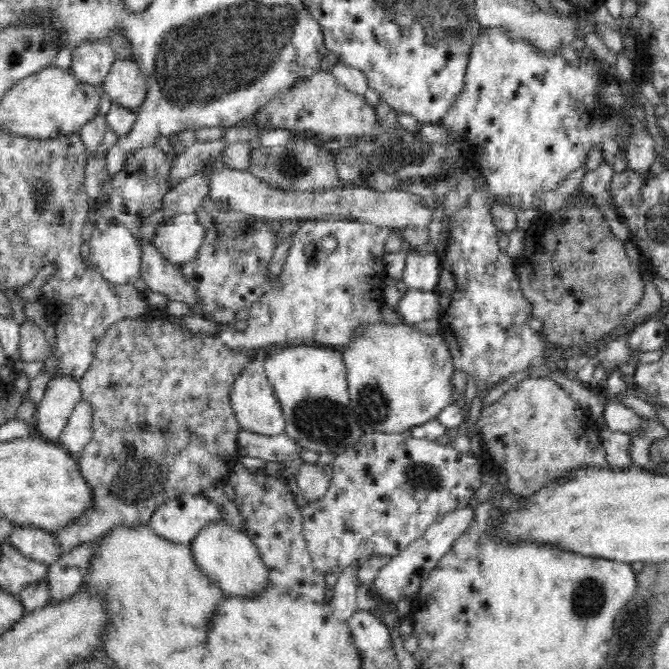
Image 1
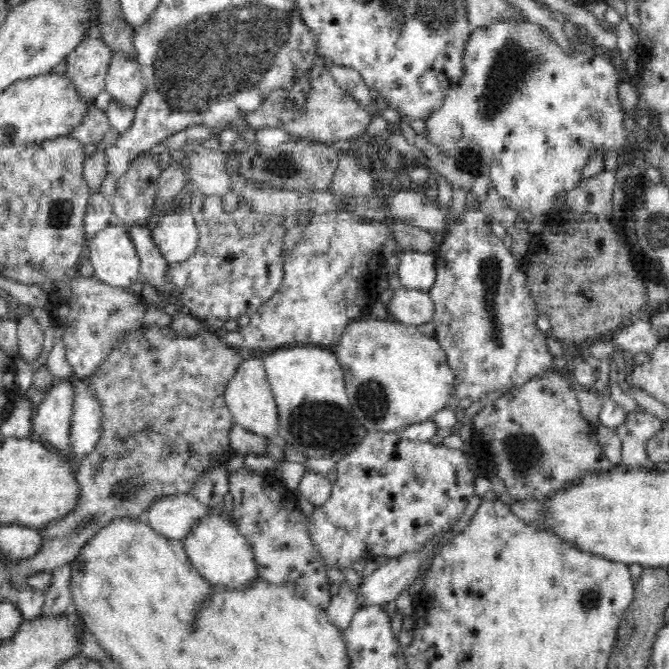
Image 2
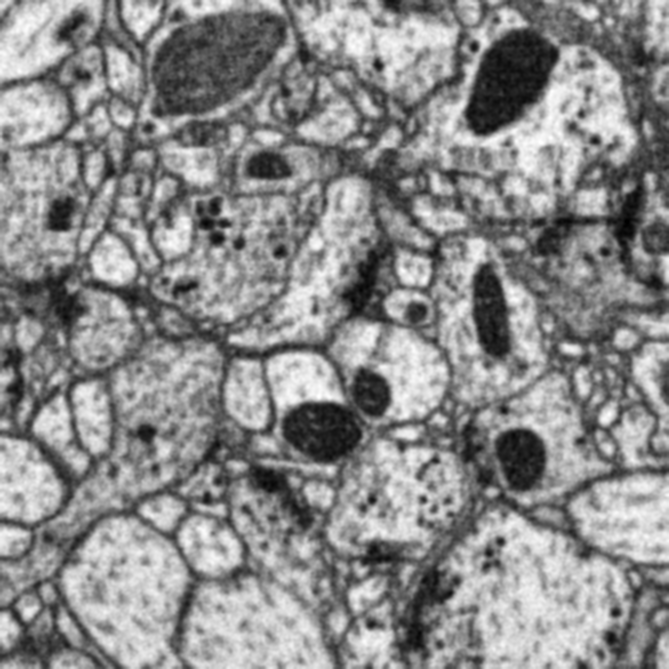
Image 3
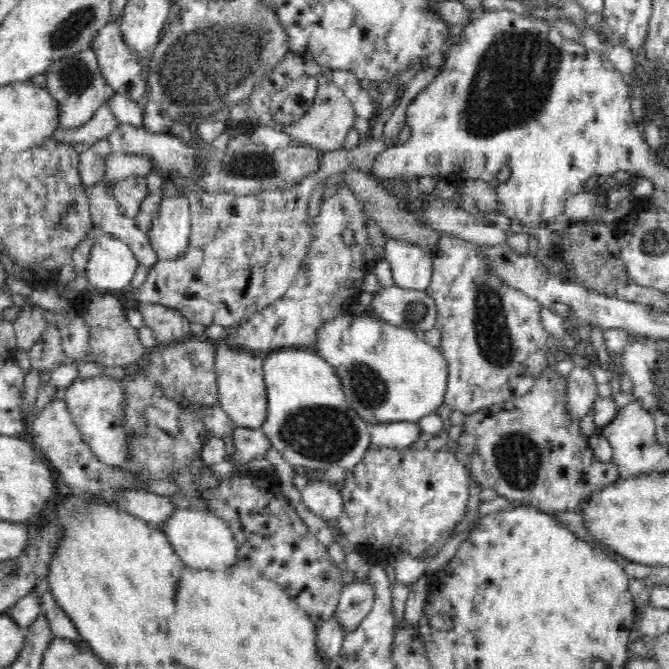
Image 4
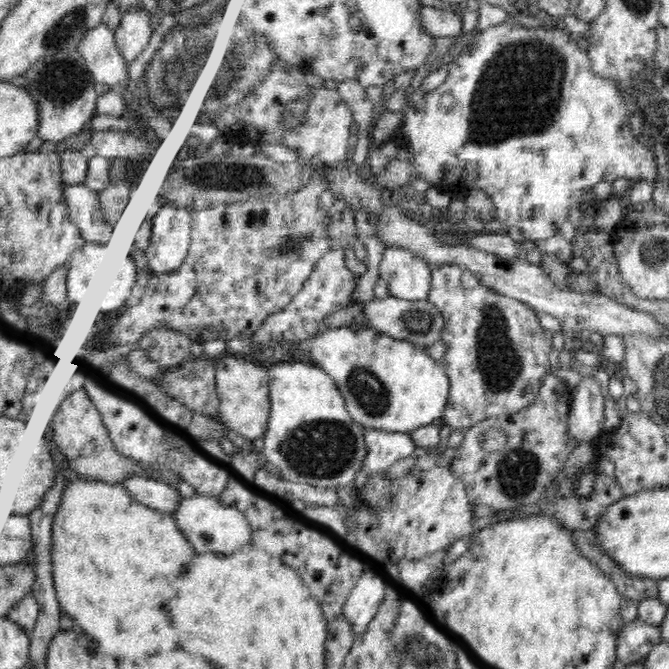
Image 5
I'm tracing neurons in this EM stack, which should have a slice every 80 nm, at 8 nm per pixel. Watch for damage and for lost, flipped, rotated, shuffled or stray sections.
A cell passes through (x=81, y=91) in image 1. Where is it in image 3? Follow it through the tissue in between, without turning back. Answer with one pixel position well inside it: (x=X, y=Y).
(x=24, y=114)

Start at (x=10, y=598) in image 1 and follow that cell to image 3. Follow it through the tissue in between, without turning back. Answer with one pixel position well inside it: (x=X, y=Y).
(x=3, y=630)

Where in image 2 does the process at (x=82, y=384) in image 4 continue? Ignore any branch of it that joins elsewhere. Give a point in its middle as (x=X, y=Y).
(x=85, y=428)

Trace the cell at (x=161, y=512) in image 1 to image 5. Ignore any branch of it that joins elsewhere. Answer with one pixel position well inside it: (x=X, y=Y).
(x=152, y=493)

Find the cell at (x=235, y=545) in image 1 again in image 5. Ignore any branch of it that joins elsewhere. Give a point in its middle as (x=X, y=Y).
(x=214, y=528)

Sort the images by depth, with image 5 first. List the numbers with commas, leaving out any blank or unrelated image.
5, 4, 3, 2, 1

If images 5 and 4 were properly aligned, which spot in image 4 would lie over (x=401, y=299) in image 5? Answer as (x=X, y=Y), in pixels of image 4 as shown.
(x=400, y=289)

